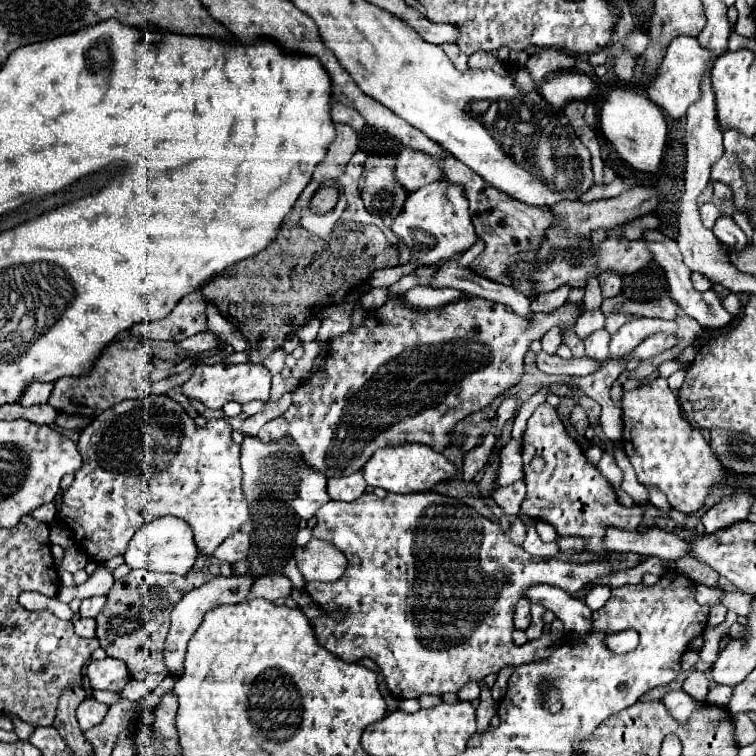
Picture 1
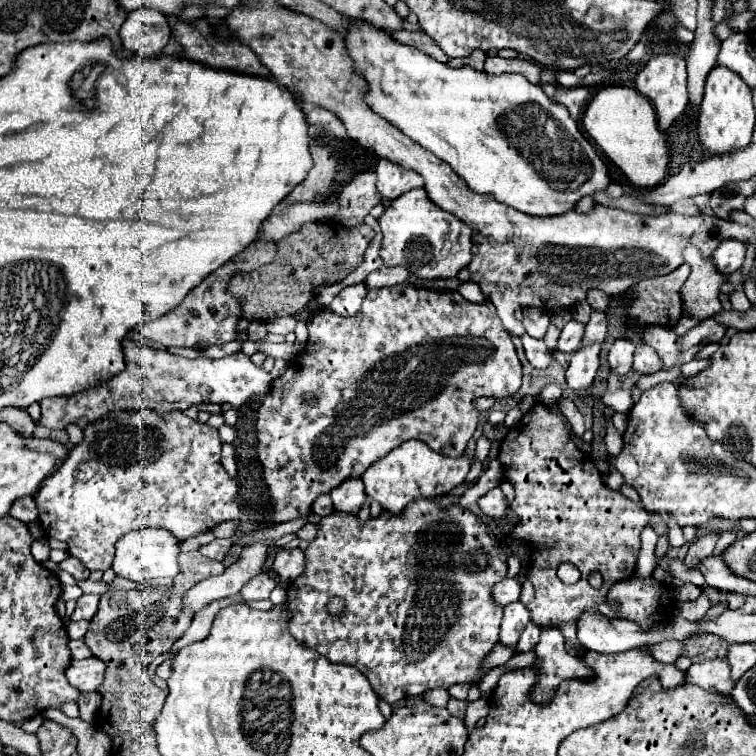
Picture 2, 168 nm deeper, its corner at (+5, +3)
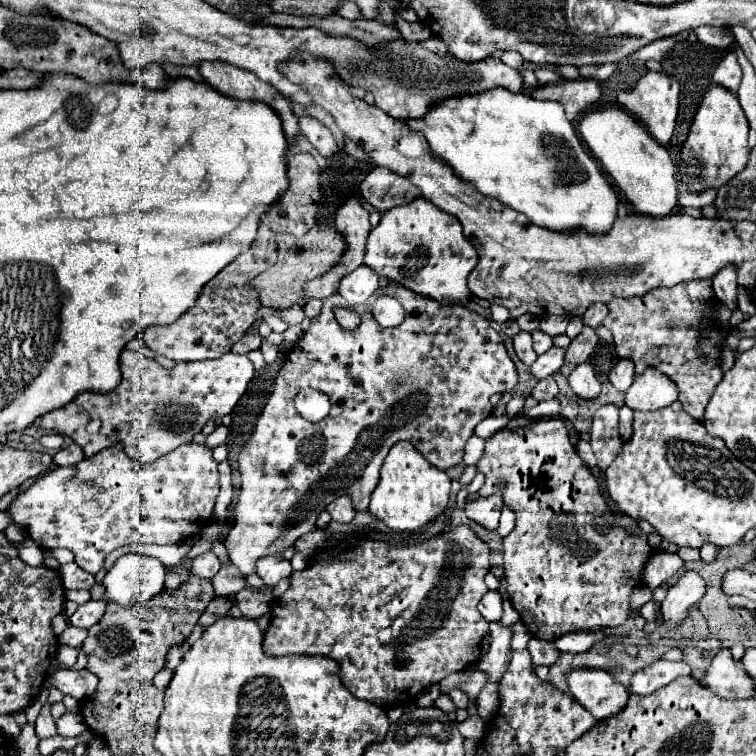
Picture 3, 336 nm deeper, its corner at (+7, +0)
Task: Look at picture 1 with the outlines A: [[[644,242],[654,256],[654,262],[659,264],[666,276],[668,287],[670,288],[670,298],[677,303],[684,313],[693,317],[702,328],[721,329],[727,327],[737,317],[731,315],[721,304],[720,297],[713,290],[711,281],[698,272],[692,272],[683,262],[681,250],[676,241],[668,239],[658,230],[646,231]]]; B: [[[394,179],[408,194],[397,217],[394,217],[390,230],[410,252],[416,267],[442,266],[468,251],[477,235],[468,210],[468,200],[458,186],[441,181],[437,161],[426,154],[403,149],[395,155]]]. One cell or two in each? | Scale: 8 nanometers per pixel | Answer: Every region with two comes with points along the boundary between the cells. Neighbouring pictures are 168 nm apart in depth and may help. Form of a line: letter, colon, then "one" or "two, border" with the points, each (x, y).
A: two, border (691, 271), (689, 278), (696, 290), (712, 289)
B: two, border (440, 181), (434, 180), (407, 193)

